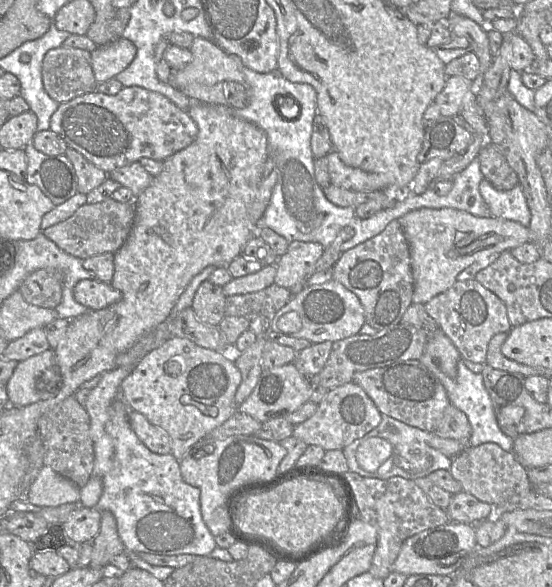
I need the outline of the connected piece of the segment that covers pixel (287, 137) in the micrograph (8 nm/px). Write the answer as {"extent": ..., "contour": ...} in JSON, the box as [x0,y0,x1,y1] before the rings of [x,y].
{"extent":[231,56,494,252],"contour":[[[239,56],[231,57],[245,75],[244,83],[250,93],[248,106],[234,109],[233,114],[265,131],[268,139],[268,156],[274,159],[278,168],[277,182],[262,217],[262,225],[273,229],[289,242],[317,242],[326,249],[344,227],[350,226],[354,229],[354,236],[341,245],[340,249],[344,252],[378,235],[391,221],[420,208],[454,208],[478,217],[494,217],[479,192],[479,185],[484,177],[478,158],[453,176],[452,189],[445,196],[439,196],[431,189],[422,194],[410,194],[405,199],[397,201],[393,207],[382,209],[367,219],[357,217],[355,208],[340,207],[332,203],[316,180],[315,157],[311,149],[313,120],[318,113],[316,90],[308,83],[289,81],[278,70],[269,73],[256,72],[246,67]]]}

